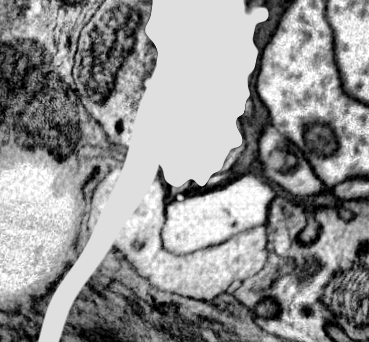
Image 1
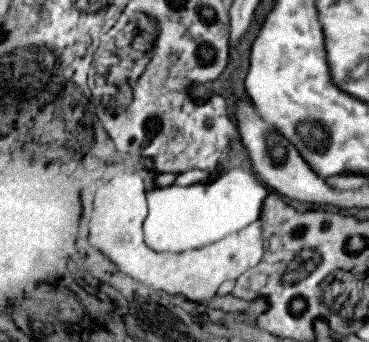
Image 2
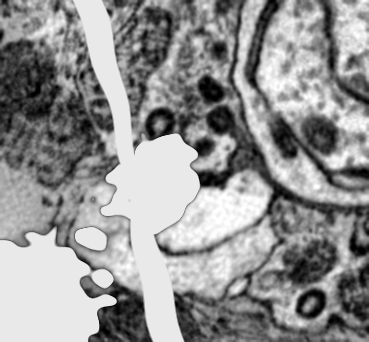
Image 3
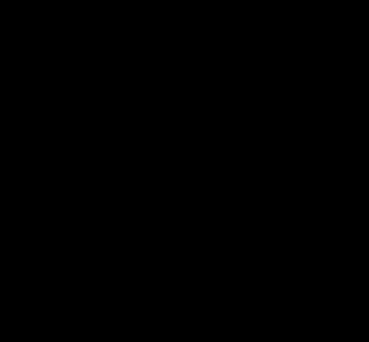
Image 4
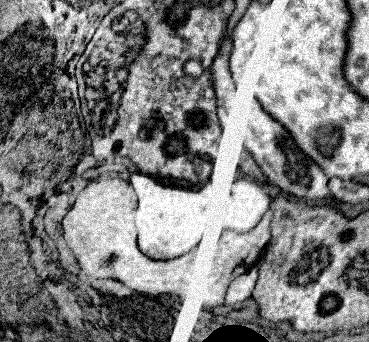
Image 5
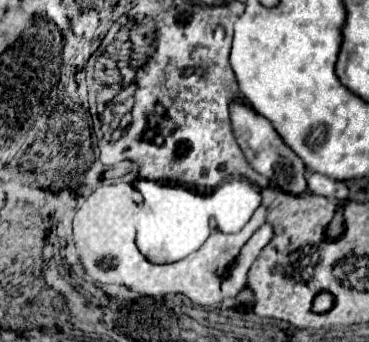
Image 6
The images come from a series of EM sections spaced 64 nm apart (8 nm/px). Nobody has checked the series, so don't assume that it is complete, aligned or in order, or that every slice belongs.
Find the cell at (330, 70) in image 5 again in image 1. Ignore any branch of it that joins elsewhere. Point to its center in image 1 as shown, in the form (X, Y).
(343, 139)

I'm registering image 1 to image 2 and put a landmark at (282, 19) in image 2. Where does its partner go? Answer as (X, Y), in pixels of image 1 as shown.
(291, 23)

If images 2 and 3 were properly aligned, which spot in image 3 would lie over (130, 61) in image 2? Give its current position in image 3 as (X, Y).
(142, 58)

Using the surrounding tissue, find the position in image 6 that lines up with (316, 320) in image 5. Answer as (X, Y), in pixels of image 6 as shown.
(311, 318)

